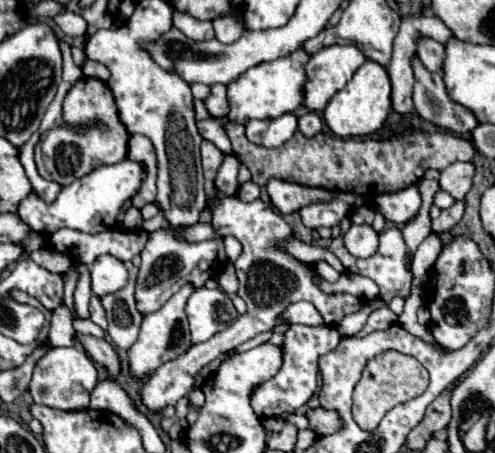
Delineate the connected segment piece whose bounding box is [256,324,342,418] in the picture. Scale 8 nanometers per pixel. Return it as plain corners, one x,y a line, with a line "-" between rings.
290,324
284,332
282,366
278,374
256,388
256,416
268,418
282,412
296,412
304,406
318,388
318,358
334,350
342,340
342,334
334,326
304,326

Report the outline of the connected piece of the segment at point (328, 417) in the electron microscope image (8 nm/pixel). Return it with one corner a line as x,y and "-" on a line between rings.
308,408
306,418
310,422
310,430
316,432
318,436
328,436
338,430
342,430
344,422
336,410
326,410
326,408

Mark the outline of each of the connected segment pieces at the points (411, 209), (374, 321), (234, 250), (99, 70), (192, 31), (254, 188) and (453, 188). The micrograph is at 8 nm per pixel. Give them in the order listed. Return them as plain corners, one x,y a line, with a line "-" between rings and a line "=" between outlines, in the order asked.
408,186
406,190
376,196
374,208
384,214
386,222
392,224
406,224
410,218
418,214
418,208
422,204
422,198
418,194
416,186
=
378,308
370,314
366,326
356,334
356,338
364,338
368,336
370,332
376,332
376,330
384,330
384,328
390,328
392,324
398,322
398,316
390,310
390,308
=
226,236
226,238
224,238
224,244
226,244
228,260
230,260
230,262
234,262
234,260
240,256
240,252
242,252
242,244
240,244
234,236
=
86,58
86,62
82,64
82,72
84,72
84,76
98,78
98,80
102,80
102,82
108,82
108,80
110,80
108,68
106,68
104,64
100,64
100,62
90,60
90,58
=
174,12
174,26
180,28
180,32
184,32
188,38
192,40
212,40
214,38
214,28
212,22
204,22
204,20
196,20
184,12
=
248,180
246,184
242,184
240,188
238,188
238,194
236,194
242,202
254,202
258,196
260,196
260,186
256,184
256,182
252,182
252,180
=
454,162
440,172
438,184
440,184
440,190
448,192
456,200
462,200
472,186
472,176
474,176
472,162

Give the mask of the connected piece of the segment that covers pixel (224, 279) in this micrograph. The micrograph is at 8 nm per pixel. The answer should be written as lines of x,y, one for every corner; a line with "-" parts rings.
228,262
224,272
218,276
218,282
220,282
220,288
226,292
226,294
234,294
238,290
238,280
236,280
236,274
234,274
234,266

